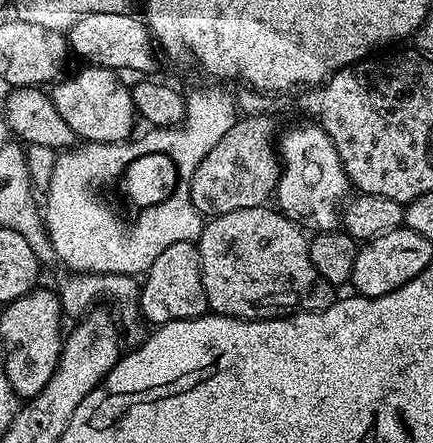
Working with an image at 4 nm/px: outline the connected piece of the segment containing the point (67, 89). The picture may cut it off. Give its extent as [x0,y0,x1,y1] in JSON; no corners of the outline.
[50,65,138,143]

